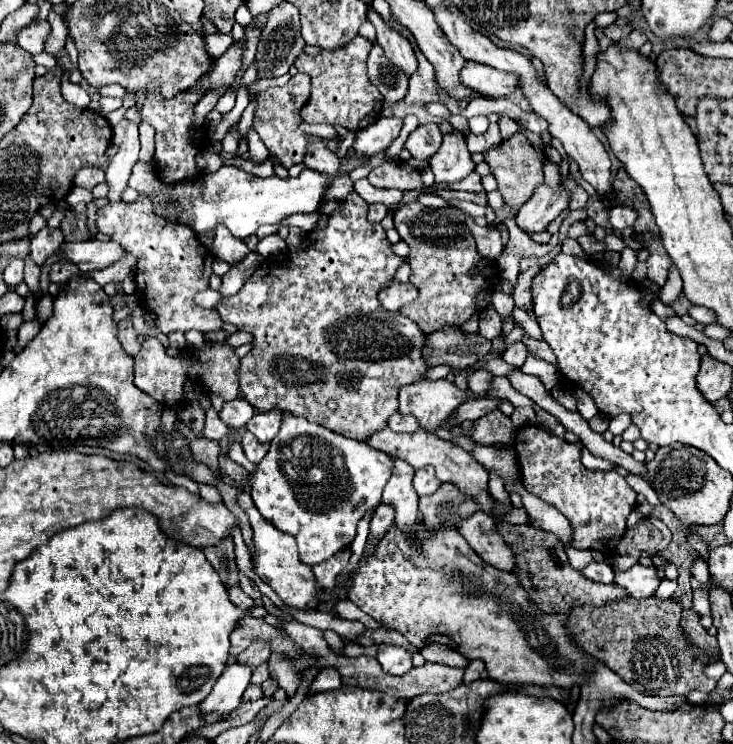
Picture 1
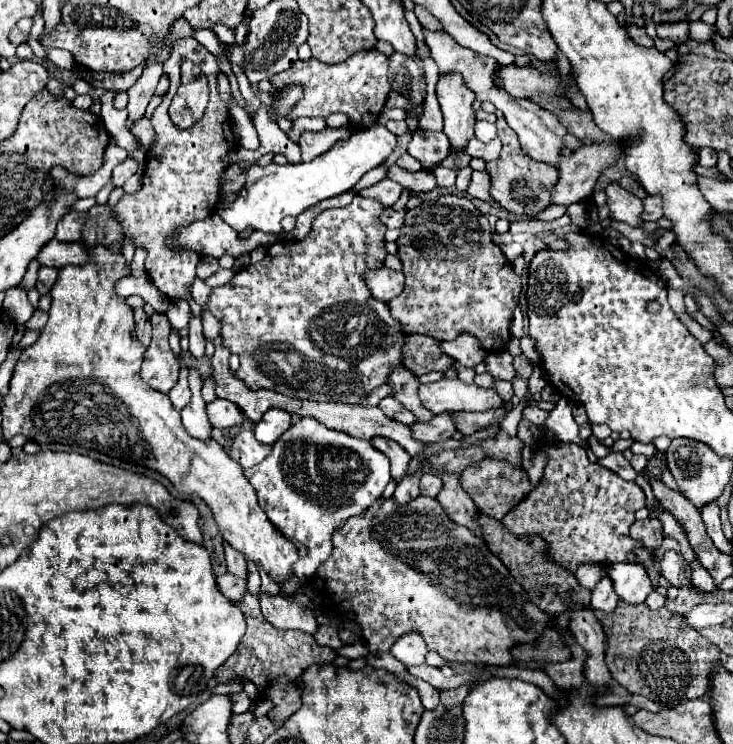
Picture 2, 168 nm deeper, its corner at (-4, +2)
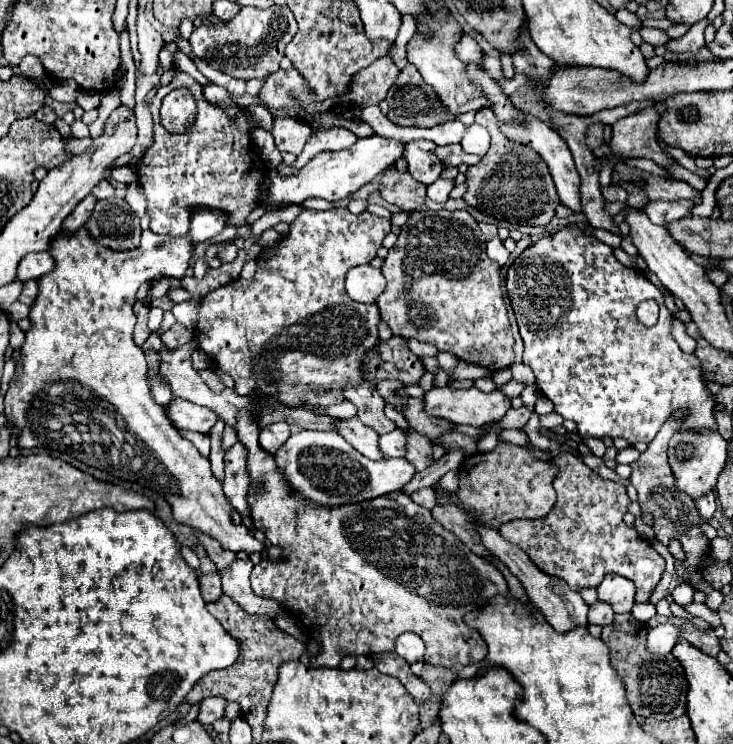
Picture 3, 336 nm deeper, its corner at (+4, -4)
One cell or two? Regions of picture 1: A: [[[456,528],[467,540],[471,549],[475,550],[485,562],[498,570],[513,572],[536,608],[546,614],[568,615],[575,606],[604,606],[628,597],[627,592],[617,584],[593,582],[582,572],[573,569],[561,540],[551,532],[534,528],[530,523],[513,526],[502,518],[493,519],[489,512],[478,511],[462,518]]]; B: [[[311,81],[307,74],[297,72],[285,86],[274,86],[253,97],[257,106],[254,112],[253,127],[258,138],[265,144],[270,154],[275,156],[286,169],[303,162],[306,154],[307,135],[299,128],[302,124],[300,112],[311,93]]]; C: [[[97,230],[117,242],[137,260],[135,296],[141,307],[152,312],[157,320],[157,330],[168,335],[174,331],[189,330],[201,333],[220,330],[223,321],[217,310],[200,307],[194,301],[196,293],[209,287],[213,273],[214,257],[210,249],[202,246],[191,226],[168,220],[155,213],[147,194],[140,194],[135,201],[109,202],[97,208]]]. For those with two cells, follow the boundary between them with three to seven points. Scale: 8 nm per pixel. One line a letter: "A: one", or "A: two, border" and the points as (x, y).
A: two, border (497, 520), (495, 527), (513, 554), (513, 571)
B: one
C: one

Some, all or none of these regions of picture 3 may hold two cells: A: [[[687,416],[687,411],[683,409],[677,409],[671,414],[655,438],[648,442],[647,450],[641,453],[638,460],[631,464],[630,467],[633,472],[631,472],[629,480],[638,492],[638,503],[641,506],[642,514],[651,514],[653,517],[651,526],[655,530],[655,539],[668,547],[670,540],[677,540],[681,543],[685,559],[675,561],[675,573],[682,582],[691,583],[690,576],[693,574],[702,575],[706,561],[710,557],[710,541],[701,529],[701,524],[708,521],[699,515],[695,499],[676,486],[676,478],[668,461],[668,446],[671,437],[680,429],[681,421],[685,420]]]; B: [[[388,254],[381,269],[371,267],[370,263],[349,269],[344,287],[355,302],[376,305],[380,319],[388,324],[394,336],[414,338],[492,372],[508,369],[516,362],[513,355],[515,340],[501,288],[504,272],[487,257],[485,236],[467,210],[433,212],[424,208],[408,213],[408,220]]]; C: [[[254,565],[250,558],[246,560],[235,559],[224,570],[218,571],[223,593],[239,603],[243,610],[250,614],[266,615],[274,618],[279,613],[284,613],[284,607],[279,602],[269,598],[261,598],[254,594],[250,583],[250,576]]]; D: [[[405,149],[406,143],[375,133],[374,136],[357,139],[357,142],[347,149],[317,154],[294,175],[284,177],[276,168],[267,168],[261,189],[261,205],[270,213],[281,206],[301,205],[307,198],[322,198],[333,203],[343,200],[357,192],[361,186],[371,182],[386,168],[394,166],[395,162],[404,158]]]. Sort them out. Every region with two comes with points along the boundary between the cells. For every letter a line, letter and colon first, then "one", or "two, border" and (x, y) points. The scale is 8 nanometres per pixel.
A: one
B: two, border (381, 269), (380, 271), (386, 283), (385, 288), (375, 299), (376, 304)
C: one
D: one

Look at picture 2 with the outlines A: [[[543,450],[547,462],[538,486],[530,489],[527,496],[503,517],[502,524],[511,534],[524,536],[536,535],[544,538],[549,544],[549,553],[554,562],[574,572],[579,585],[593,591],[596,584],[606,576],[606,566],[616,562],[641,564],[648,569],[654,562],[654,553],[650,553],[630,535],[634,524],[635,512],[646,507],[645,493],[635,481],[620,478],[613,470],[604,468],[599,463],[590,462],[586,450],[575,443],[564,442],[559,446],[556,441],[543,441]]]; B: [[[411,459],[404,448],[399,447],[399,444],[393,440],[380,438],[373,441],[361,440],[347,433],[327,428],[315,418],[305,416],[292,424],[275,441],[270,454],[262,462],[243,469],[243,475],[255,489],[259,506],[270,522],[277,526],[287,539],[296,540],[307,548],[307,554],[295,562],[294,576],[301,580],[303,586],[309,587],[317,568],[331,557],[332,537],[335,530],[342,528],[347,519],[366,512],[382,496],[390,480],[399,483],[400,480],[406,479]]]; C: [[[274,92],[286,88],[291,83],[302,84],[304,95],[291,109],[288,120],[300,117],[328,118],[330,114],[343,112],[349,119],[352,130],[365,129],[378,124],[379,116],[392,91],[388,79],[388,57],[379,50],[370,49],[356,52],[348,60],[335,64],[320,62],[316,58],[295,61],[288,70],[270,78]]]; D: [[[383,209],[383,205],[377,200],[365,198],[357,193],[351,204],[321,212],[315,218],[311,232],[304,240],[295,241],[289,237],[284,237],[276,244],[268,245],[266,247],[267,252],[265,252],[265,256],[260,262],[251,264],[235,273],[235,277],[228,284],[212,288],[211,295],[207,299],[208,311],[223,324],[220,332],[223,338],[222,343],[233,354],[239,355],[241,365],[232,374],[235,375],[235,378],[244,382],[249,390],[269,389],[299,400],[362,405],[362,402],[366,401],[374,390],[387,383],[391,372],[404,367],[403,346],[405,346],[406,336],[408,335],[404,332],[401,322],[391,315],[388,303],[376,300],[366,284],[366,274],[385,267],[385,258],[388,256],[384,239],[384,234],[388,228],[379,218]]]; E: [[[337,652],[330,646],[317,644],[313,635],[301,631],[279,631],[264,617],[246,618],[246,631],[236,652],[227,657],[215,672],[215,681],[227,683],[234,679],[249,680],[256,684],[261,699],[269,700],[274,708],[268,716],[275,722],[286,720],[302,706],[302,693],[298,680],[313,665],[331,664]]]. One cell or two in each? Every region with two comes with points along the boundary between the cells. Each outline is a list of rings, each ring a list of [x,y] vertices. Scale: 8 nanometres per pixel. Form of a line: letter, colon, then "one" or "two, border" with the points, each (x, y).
A: two, border (605, 566), (602, 563), (583, 562), (575, 569), (575, 572)
B: two, border (370, 443), (386, 455), (389, 460), (389, 474), (392, 478)
C: one
D: one
E: one

